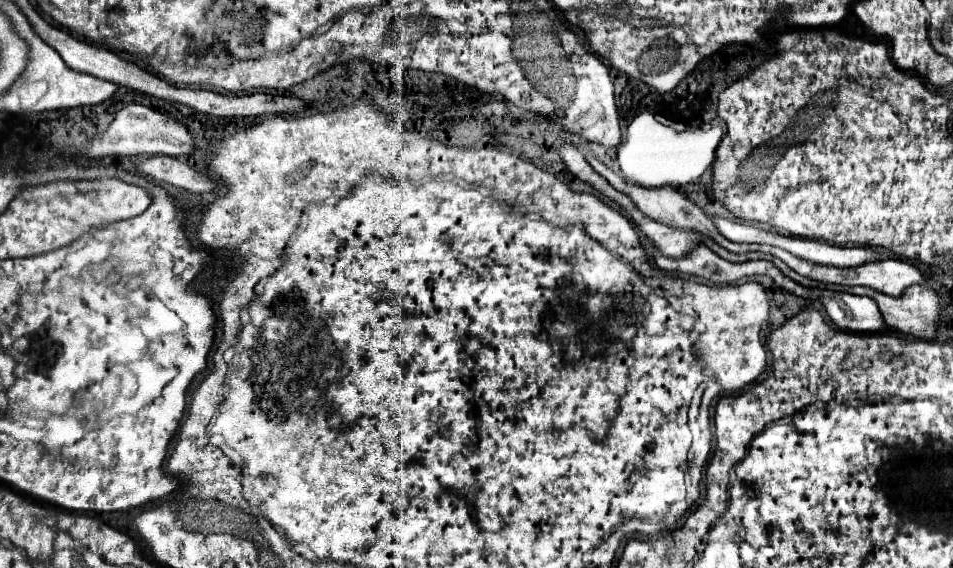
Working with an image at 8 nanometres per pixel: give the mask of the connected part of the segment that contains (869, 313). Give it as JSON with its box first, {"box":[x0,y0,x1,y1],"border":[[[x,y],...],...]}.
{"box":[819,290,887,334],"border":[[[821,290],[819,300],[823,302],[833,324],[841,330],[859,332],[859,334],[887,330],[875,300],[867,296],[853,296],[847,292]]]}

